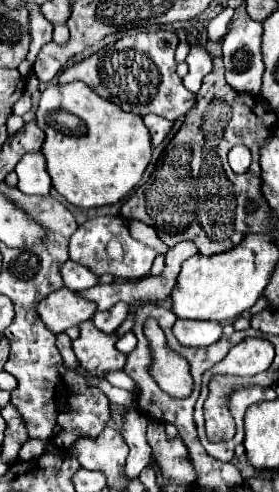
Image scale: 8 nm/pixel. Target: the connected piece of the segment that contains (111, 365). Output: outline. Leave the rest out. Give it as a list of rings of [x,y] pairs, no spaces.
[[[87,321],[81,323],[81,337],[73,341],[73,351],[81,367],[91,375],[123,371],[127,355],[115,347],[117,341],[117,333],[103,333],[91,321]]]

